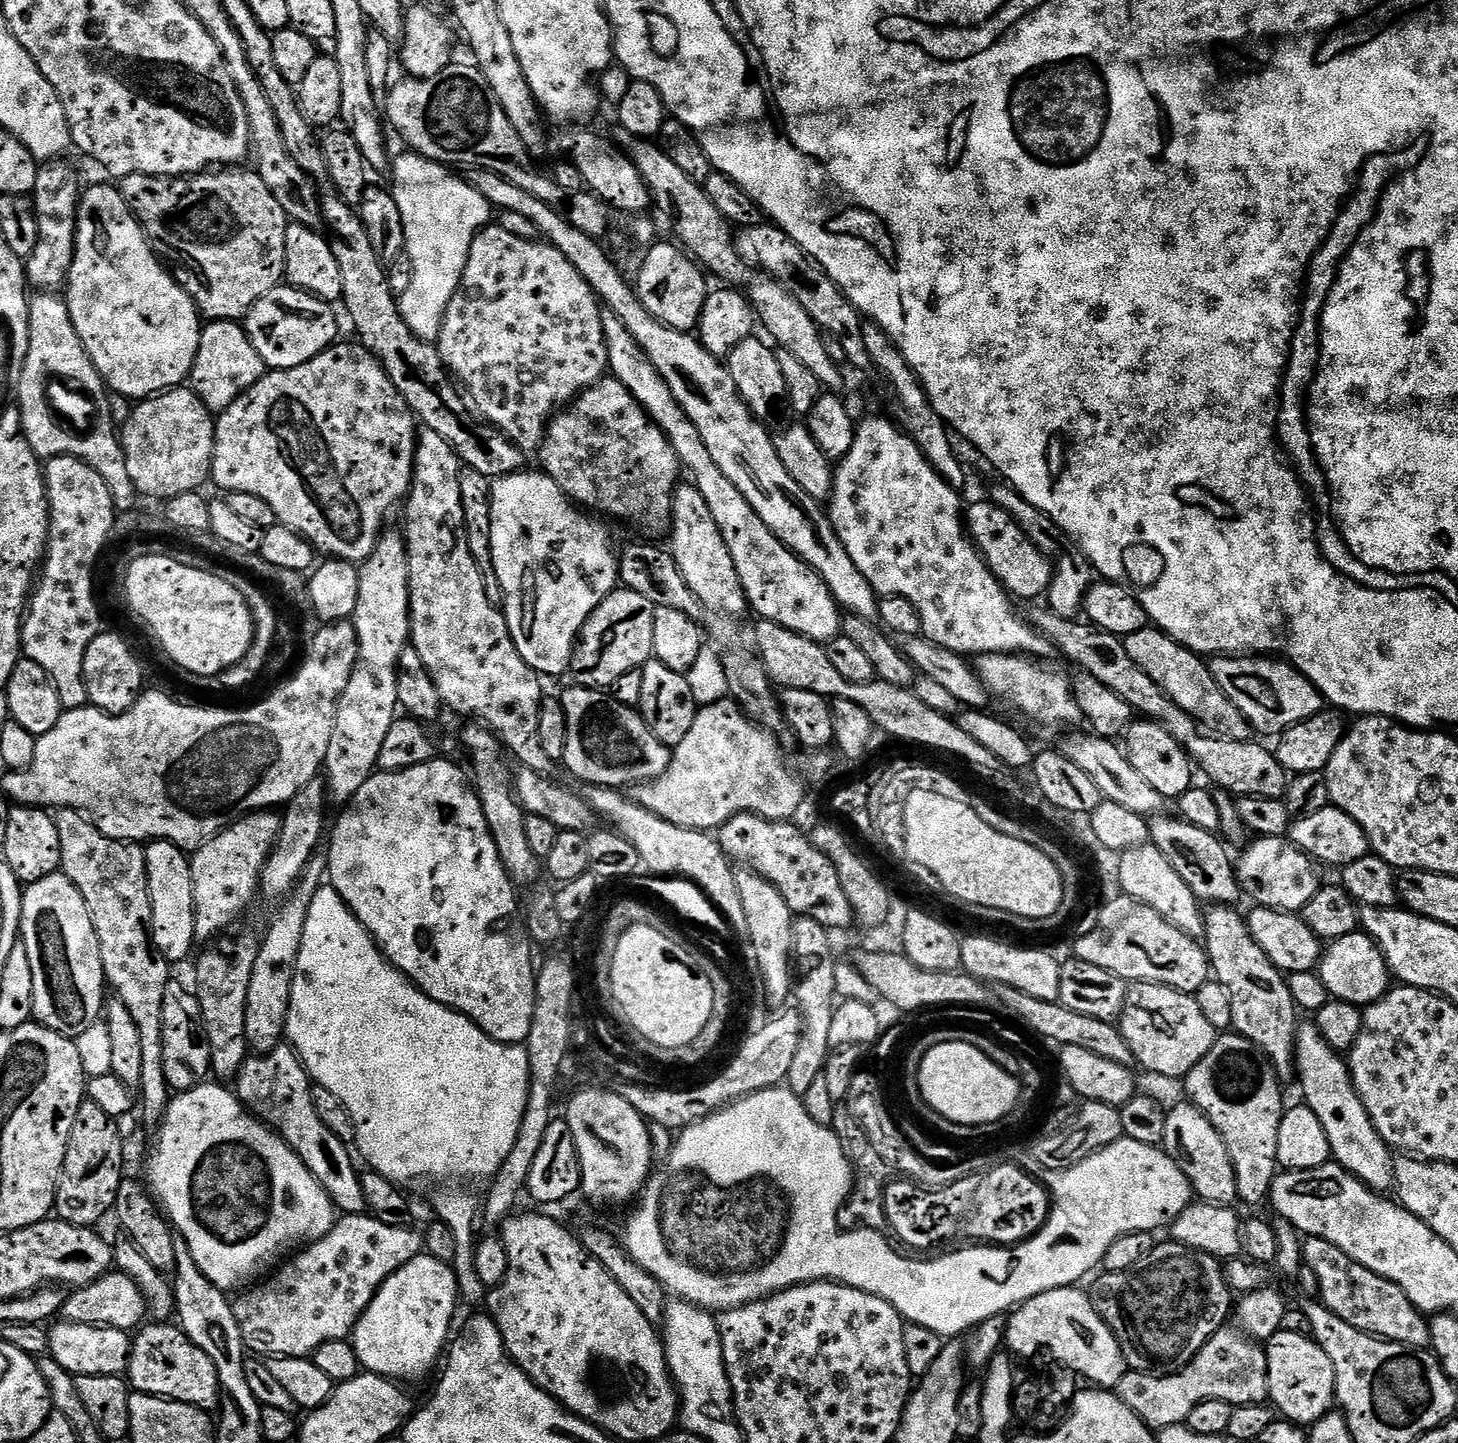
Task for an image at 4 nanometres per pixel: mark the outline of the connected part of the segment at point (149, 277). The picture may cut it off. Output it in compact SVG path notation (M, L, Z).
M96 184L93 188L85 187L83 189L80 204L76 207L76 253L66 281L66 293L68 292L66 303L70 310L74 330L77 331L82 346L93 360L103 383L111 391L127 396L133 402L139 402L145 398L151 398L159 393L181 387L191 377L194 358L198 354L198 346L200 345L200 330L202 327L200 309L197 308L195 300L190 298L188 291L177 282L175 275L171 271L168 273L160 265L159 259L161 260L161 257L154 251L153 245L144 234L144 229L136 221L136 215L128 209L128 203L124 201L124 196L119 187L112 185L111 188L108 184Z

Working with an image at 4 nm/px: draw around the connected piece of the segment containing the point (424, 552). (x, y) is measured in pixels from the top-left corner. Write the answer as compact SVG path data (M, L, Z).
M421 427L414 436L412 458L412 487L408 489L404 508L404 545L408 548L408 589L410 590L410 647L418 650L418 658L426 666L445 709L460 716L473 716L473 721L496 733L501 745L516 755L516 764L538 770L538 774L552 776L554 762L546 758L542 741L538 738L538 710L542 699L542 677L518 654L510 626L503 611L486 598L482 574L470 546L466 542L464 515L462 514L462 489L458 487L461 470L458 454L434 430Z

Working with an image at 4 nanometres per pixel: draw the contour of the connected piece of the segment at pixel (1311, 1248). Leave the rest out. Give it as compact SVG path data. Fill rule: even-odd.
M1309 1236L1302 1247L1303 1267L1314 1272L1318 1280L1319 1299L1330 1311L1338 1314L1342 1322L1350 1322L1354 1330L1362 1330L1395 1344L1423 1349L1431 1345L1429 1317L1416 1309L1402 1286L1382 1278L1382 1274L1374 1274L1374 1270L1366 1270L1366 1266L1342 1254L1342 1250L1338 1250L1334 1242L1326 1242L1326 1238Z

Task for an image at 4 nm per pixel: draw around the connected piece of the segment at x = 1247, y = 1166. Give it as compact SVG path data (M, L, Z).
M1239 1034L1217 1035L1214 1046L1210 1046L1210 1054L1190 1070L1186 1077L1188 1084L1187 1099L1210 1118L1214 1130L1222 1134L1222 1142L1226 1142L1226 1150L1230 1150L1230 1162L1234 1166L1236 1179L1236 1195L1239 1203L1260 1204L1272 1195L1272 1183L1278 1175L1278 1126L1286 1111L1282 1081L1276 1077L1274 1066L1264 1057L1264 1052L1254 1042L1250 1042Z

